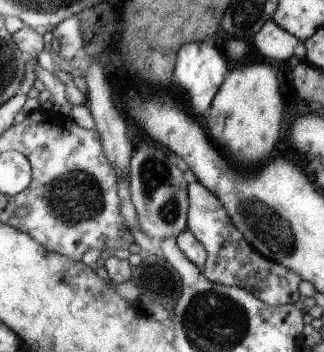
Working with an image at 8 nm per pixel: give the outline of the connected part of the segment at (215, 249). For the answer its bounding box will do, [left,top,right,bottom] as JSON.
[187,181,302,307]

